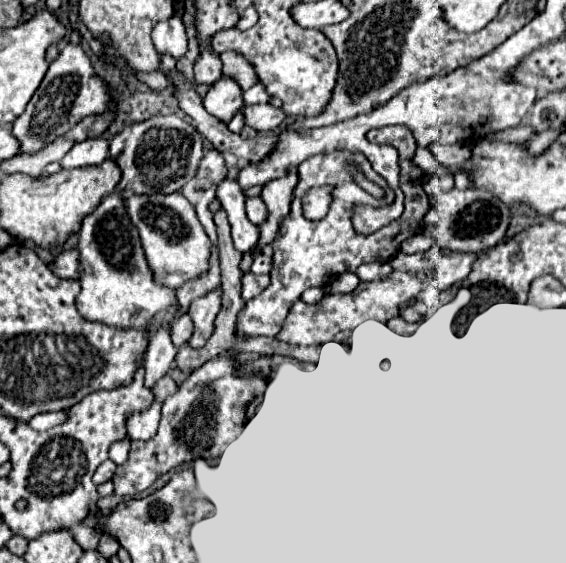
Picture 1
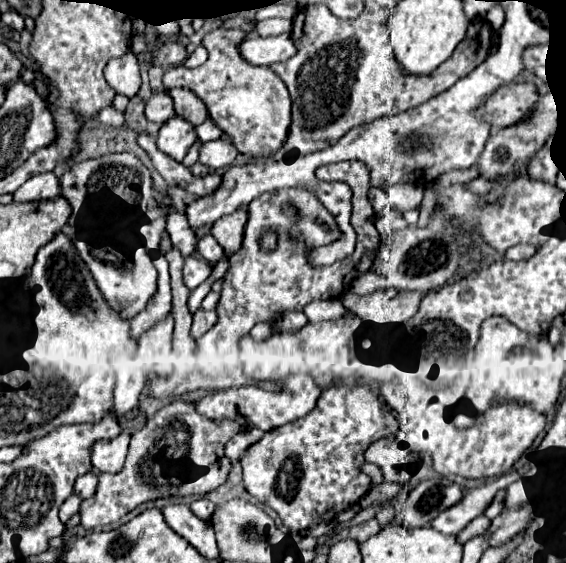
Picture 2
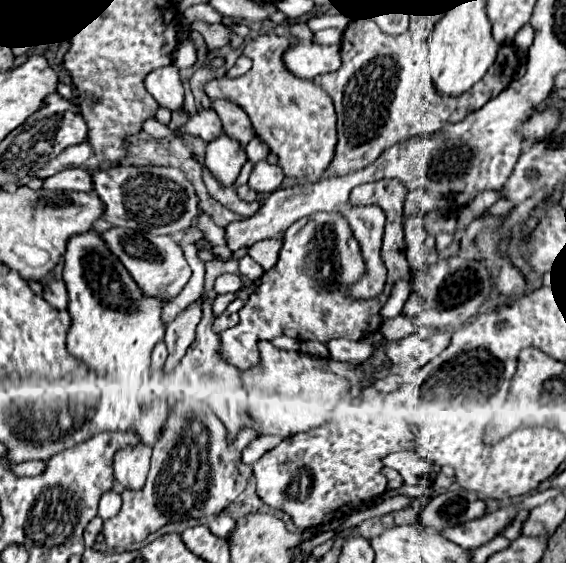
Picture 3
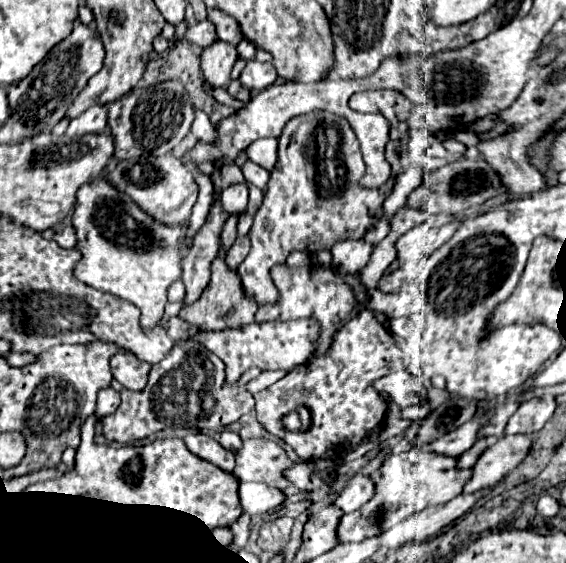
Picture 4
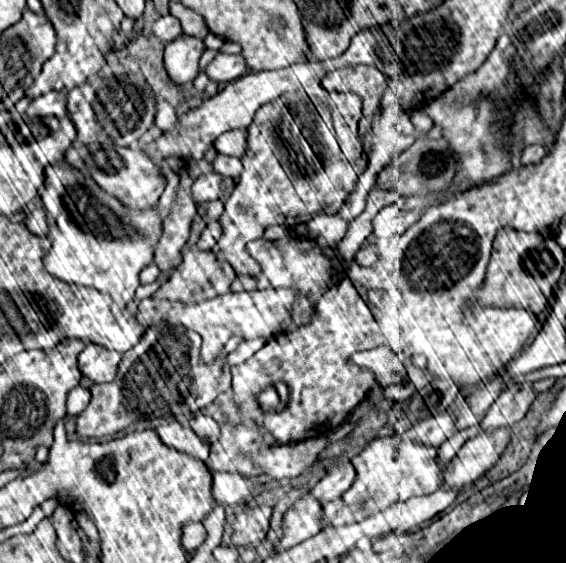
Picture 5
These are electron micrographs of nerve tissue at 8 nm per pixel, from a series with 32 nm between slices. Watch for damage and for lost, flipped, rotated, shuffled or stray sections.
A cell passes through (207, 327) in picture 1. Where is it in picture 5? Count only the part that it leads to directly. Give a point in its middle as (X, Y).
(177, 226)

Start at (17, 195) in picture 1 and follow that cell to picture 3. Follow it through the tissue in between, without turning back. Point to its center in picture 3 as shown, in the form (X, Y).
(9, 225)

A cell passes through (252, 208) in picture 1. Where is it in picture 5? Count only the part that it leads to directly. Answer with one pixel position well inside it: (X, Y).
(228, 167)

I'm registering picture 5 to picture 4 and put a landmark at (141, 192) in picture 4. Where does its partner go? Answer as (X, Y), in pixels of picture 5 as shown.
(107, 178)

